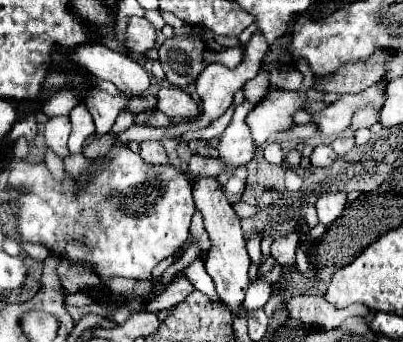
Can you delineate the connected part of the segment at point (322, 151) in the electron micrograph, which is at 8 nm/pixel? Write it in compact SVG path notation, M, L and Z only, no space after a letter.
M317 145L313 149L313 167L329 167L337 159L335 151L327 145Z

